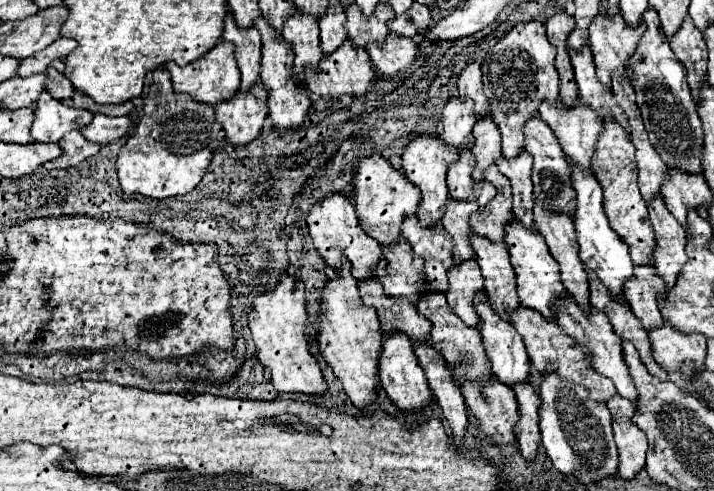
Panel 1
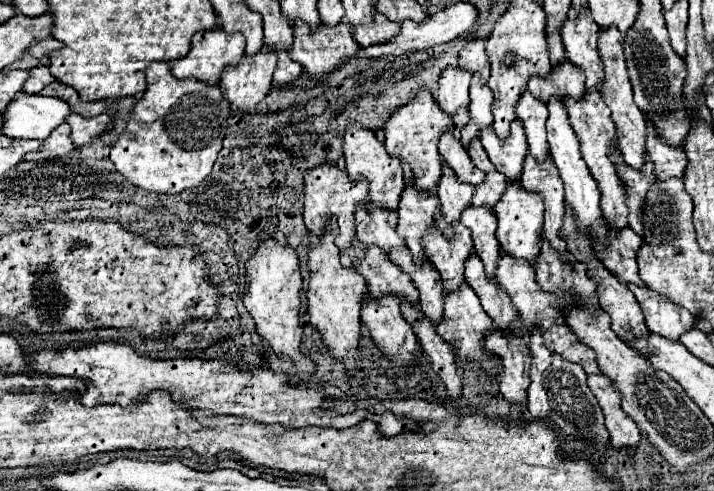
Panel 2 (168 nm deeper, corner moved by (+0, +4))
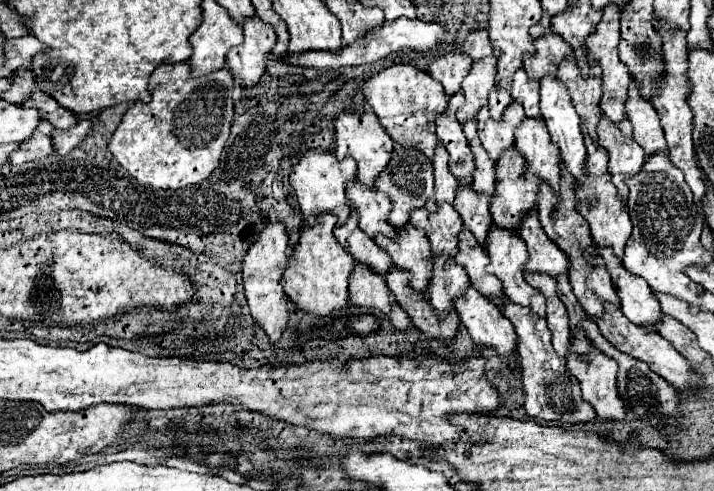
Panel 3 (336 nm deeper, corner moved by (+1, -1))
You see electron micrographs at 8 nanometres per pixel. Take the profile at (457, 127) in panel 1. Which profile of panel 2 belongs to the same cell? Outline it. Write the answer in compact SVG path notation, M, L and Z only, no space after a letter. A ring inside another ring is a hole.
M444 68L438 80L438 104L450 116L456 114L458 108L468 106L468 86L470 86L472 72L464 68Z

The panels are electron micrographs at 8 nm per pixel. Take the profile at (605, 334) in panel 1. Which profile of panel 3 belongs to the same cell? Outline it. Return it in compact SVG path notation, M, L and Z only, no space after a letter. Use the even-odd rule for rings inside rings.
M535 209L521 223L519 235L527 243L529 261L525 269L529 273L545 273L551 277L569 273L569 257L565 257L565 253L557 245L553 245L553 241L549 241L549 237L543 233Z

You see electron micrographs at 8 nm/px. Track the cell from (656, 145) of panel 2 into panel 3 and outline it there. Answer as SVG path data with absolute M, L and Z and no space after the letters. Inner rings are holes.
M635 83L629 85L629 99L625 103L625 109L627 109L629 121L633 123L635 141L641 143L641 147L647 153L645 157L649 157L653 153L669 153L657 111L653 109L653 105L649 101L645 101L639 95L639 89Z

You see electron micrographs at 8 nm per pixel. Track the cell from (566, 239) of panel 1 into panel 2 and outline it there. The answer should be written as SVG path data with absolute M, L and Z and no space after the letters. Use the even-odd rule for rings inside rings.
M526 156L520 182L526 190L538 192L544 198L544 236L550 240L550 244L564 260L568 253L567 244L556 238L562 218L564 218L564 192L562 192L562 180L558 176L558 168L554 168L554 162L550 156L544 162L536 162L534 156Z

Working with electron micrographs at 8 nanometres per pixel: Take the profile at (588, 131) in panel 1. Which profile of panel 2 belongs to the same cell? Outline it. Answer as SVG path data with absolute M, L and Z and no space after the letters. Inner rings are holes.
M566 60L564 64L552 66L548 76L530 76L528 80L528 90L538 96L540 100L548 102L550 98L566 98L574 96L584 96L584 74L570 62Z

